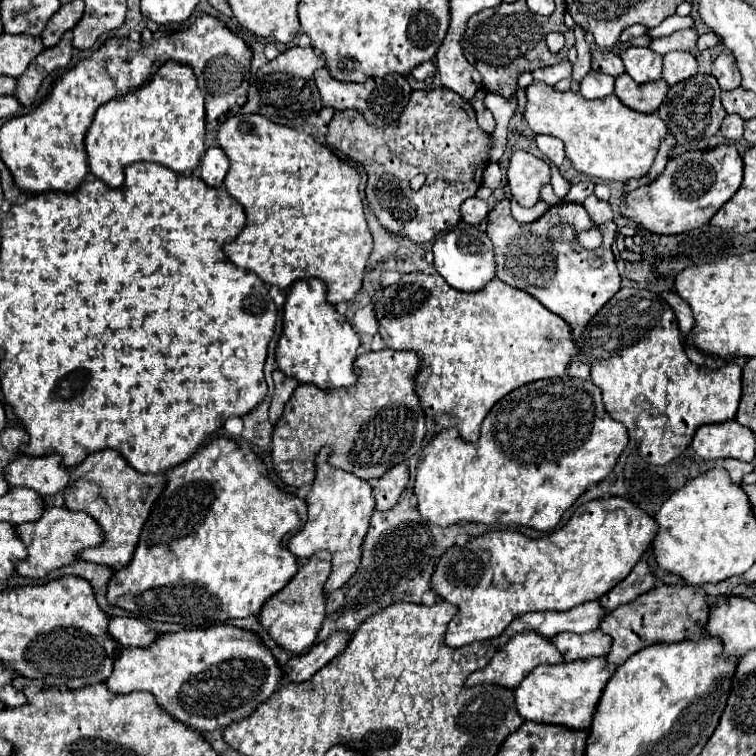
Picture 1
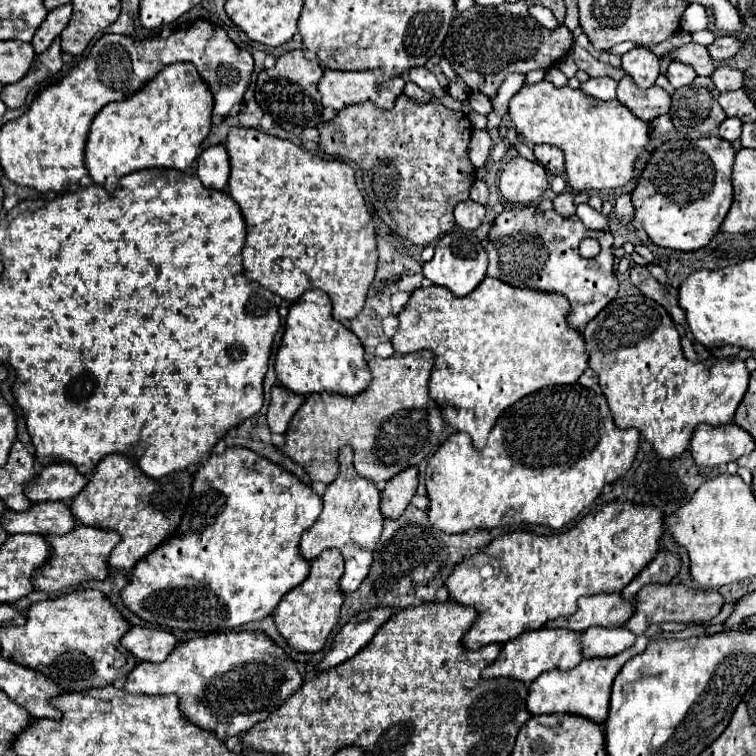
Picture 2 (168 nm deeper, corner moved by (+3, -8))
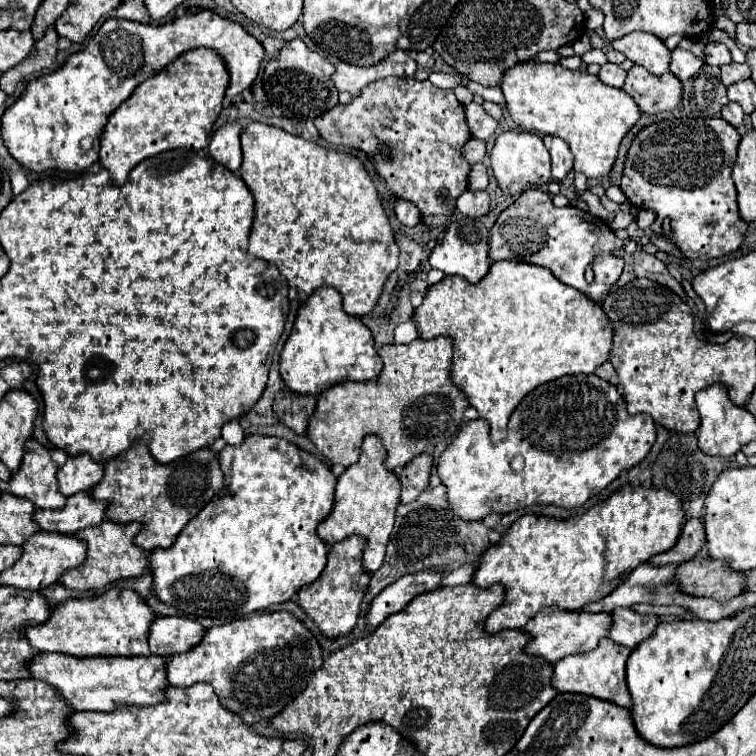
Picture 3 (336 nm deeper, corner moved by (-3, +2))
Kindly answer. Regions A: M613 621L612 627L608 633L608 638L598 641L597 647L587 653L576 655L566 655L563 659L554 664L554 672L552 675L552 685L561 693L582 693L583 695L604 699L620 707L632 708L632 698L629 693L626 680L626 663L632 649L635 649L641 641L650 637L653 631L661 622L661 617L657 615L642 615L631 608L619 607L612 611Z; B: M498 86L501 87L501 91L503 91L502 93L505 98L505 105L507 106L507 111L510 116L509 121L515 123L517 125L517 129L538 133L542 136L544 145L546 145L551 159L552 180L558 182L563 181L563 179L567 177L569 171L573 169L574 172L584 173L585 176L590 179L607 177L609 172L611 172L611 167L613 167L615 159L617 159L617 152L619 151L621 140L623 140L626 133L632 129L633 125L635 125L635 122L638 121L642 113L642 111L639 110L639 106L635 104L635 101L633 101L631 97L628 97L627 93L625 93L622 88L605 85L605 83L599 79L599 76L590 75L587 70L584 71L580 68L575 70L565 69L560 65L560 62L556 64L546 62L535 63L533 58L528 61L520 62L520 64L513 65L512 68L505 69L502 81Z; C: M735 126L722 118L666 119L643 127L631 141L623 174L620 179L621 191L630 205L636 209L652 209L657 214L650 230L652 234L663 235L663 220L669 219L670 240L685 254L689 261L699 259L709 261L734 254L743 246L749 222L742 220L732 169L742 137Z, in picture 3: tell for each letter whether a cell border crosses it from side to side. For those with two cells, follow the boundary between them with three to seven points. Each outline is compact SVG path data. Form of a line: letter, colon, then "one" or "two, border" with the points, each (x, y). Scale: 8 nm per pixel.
A: two, border (607, 638), (624, 644), (631, 649)
B: two, border (542, 136), (553, 134), (560, 137), (570, 150), (574, 168)
C: one

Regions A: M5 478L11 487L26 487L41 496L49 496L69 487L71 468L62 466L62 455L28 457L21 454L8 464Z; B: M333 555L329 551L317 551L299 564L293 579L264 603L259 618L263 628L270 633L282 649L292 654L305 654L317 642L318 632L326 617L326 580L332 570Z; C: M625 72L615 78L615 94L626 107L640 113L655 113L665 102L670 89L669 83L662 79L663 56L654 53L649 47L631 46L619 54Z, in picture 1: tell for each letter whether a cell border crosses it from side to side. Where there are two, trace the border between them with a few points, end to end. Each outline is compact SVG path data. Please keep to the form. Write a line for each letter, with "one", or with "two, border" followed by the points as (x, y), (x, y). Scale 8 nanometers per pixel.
A: one
B: one
C: two, border (625, 71), (634, 81), (639, 83), (658, 78), (661, 79)

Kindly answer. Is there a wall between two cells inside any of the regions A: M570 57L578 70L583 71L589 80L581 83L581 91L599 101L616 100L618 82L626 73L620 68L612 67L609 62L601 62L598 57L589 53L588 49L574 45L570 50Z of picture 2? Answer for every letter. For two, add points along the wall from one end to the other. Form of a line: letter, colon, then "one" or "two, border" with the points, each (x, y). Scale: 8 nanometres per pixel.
A: two, border (589, 78), (609, 76), (618, 81)

